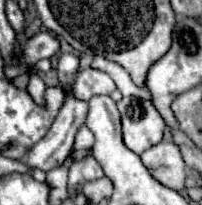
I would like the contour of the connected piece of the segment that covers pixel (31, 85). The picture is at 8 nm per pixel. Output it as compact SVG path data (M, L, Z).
M28 71L28 75L30 75L30 81L28 81L28 93L32 95L32 99L34 99L36 103L42 103L42 95L44 95L46 85L44 85L44 81L42 81L36 73Z

